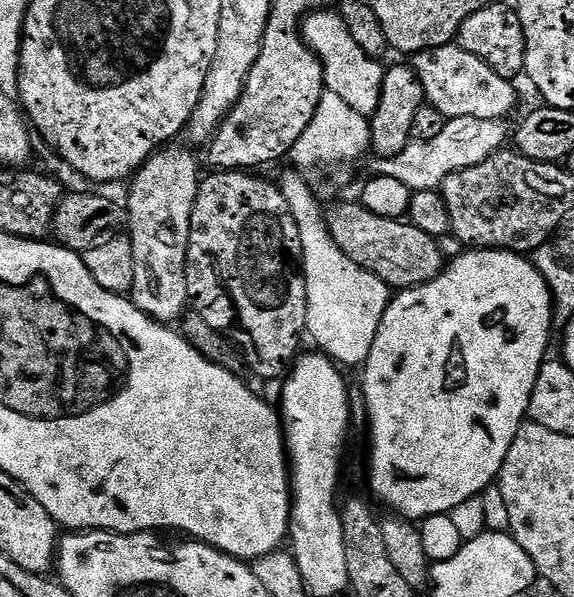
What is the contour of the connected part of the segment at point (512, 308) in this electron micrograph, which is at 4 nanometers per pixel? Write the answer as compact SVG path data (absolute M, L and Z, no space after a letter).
M469 249L464 253L466 255L461 255L458 259L451 260L450 263L448 260L439 274L431 281L427 281L418 287L407 287L398 290L390 298L387 309L383 313L383 321L379 321L379 333L375 333L375 345L371 345L371 353L363 364L363 372L365 371L365 407L369 410L369 439L373 442L373 452L369 455L369 479L373 482L374 493L390 507L388 510L400 515L402 519L410 521L424 521L430 519L433 515L448 515L450 511L455 509L455 505L463 505L463 501L478 498L482 493L485 493L481 491L494 486L497 476L501 473L503 461L507 457L507 449L511 449L511 441L515 441L515 433L519 433L522 423L526 422L529 414L531 393L535 389L539 369L546 363L547 356L550 354L550 352L548 353L549 334L554 334L555 331L553 326L553 294L549 291L547 281L543 281L543 273L539 273L539 269L535 269L532 258L515 251L494 251L492 249Z

